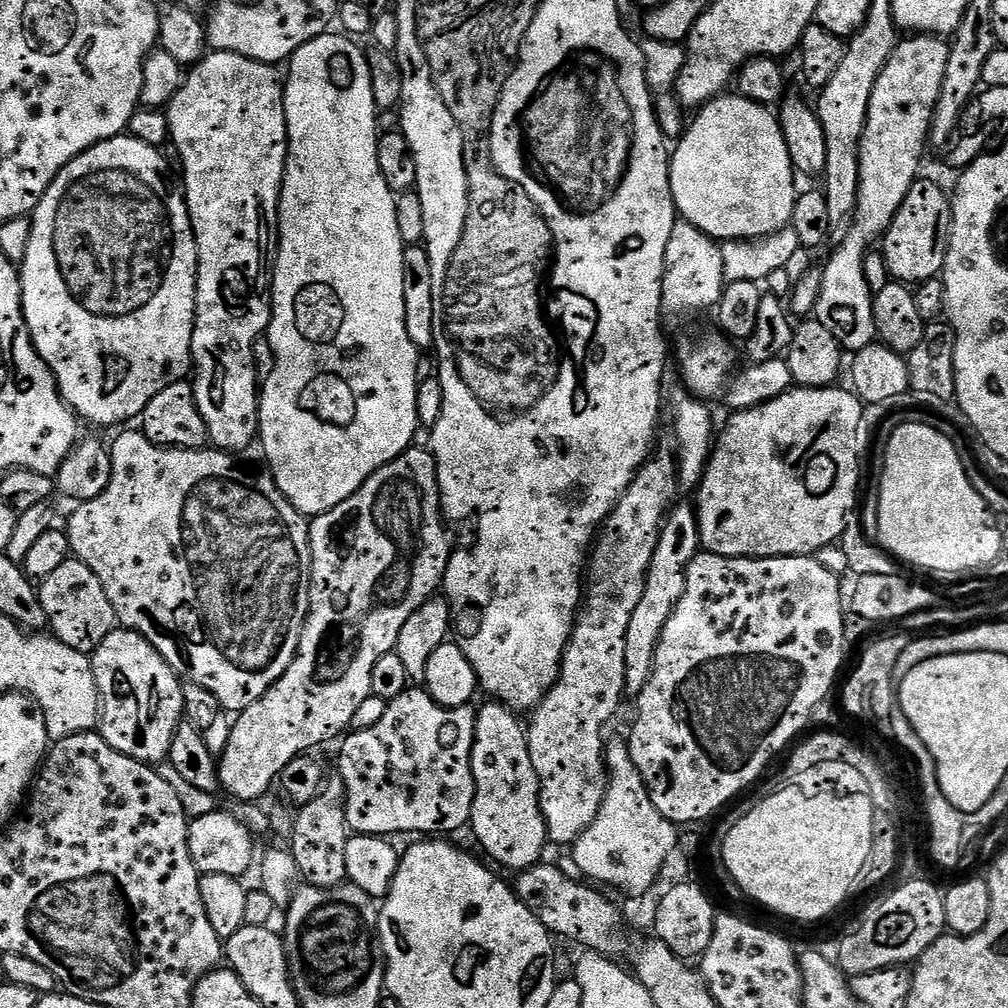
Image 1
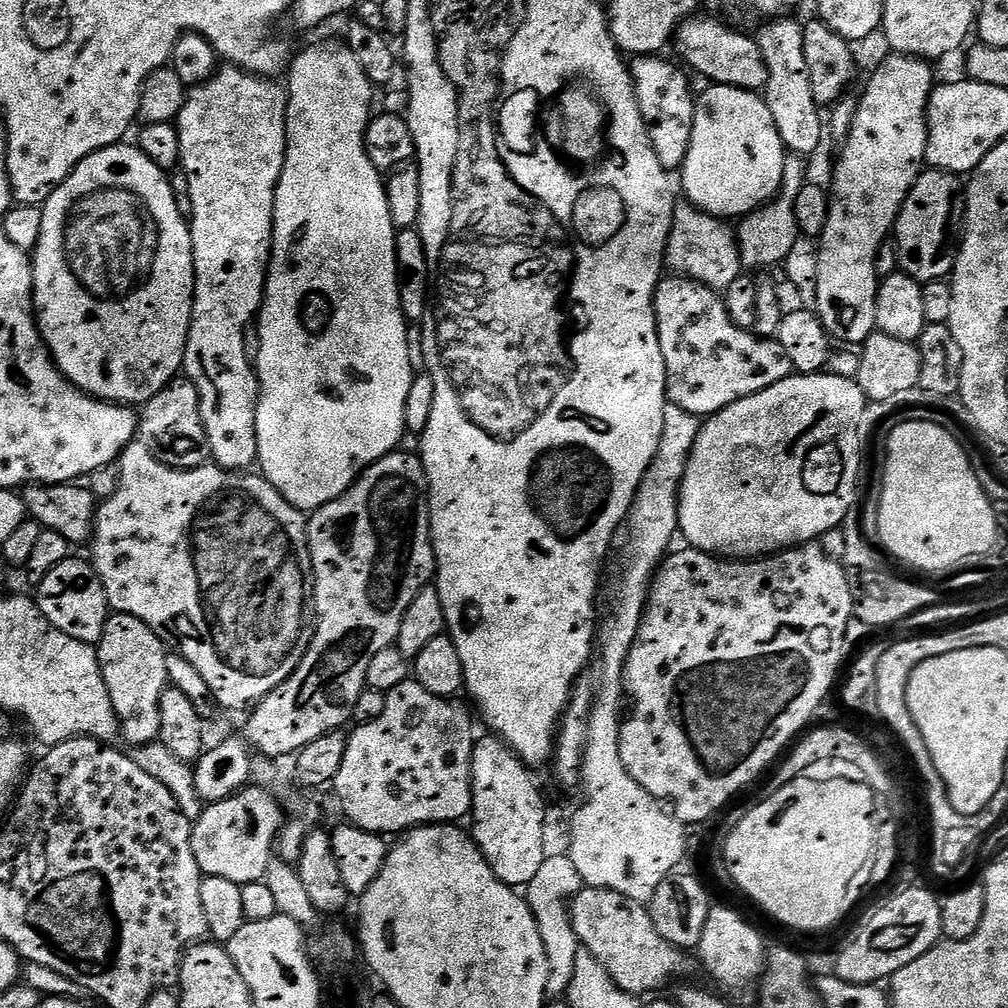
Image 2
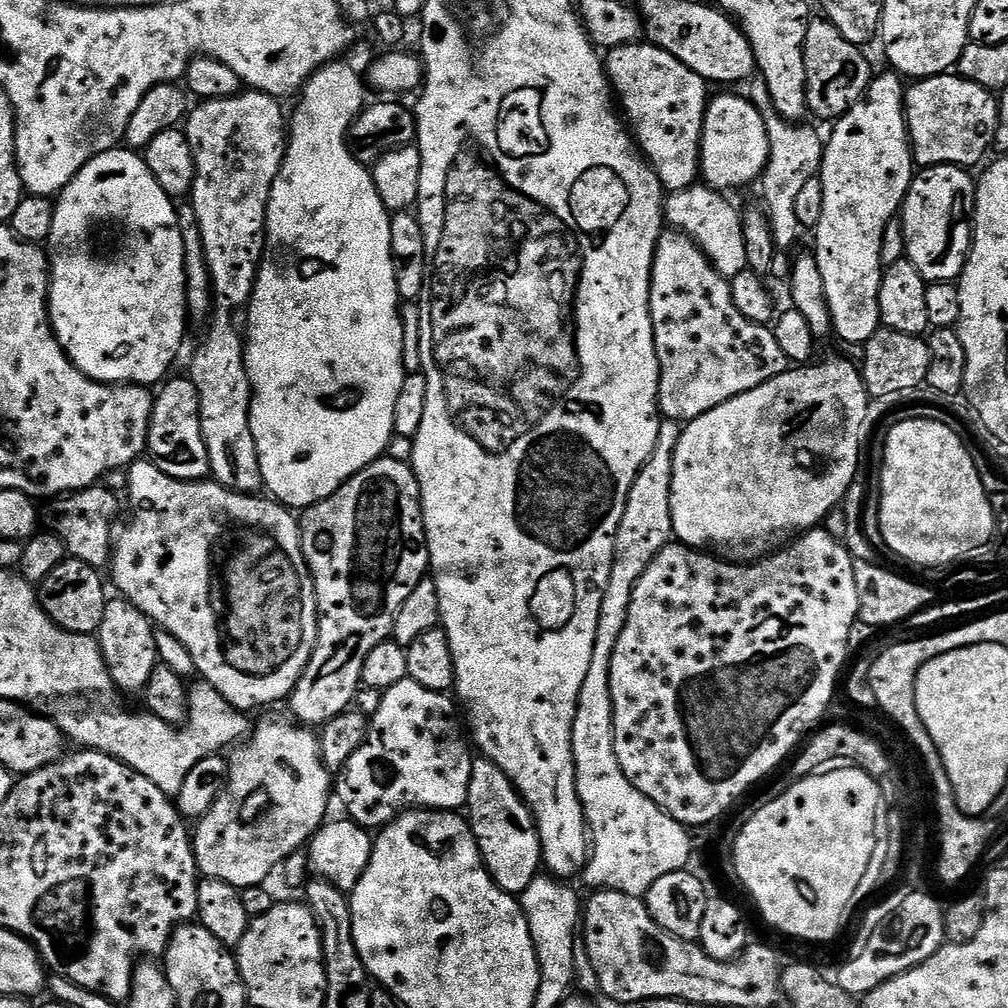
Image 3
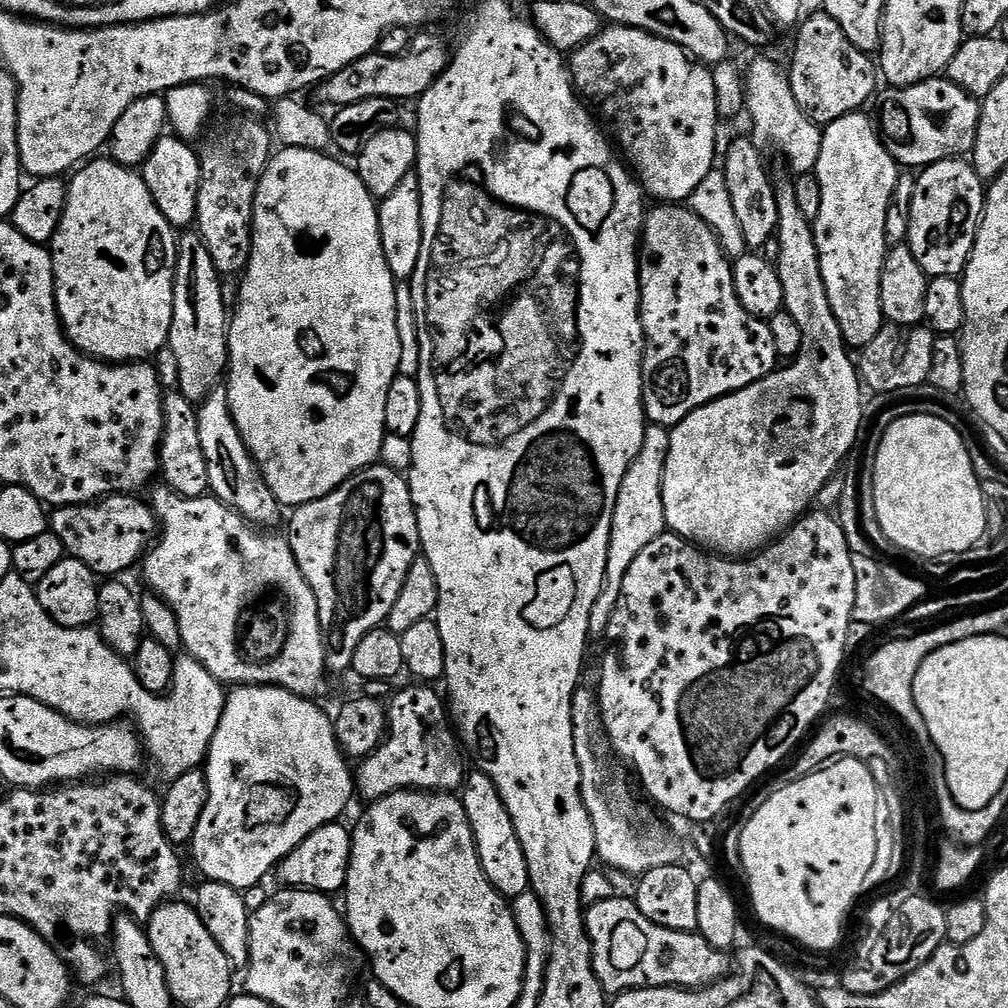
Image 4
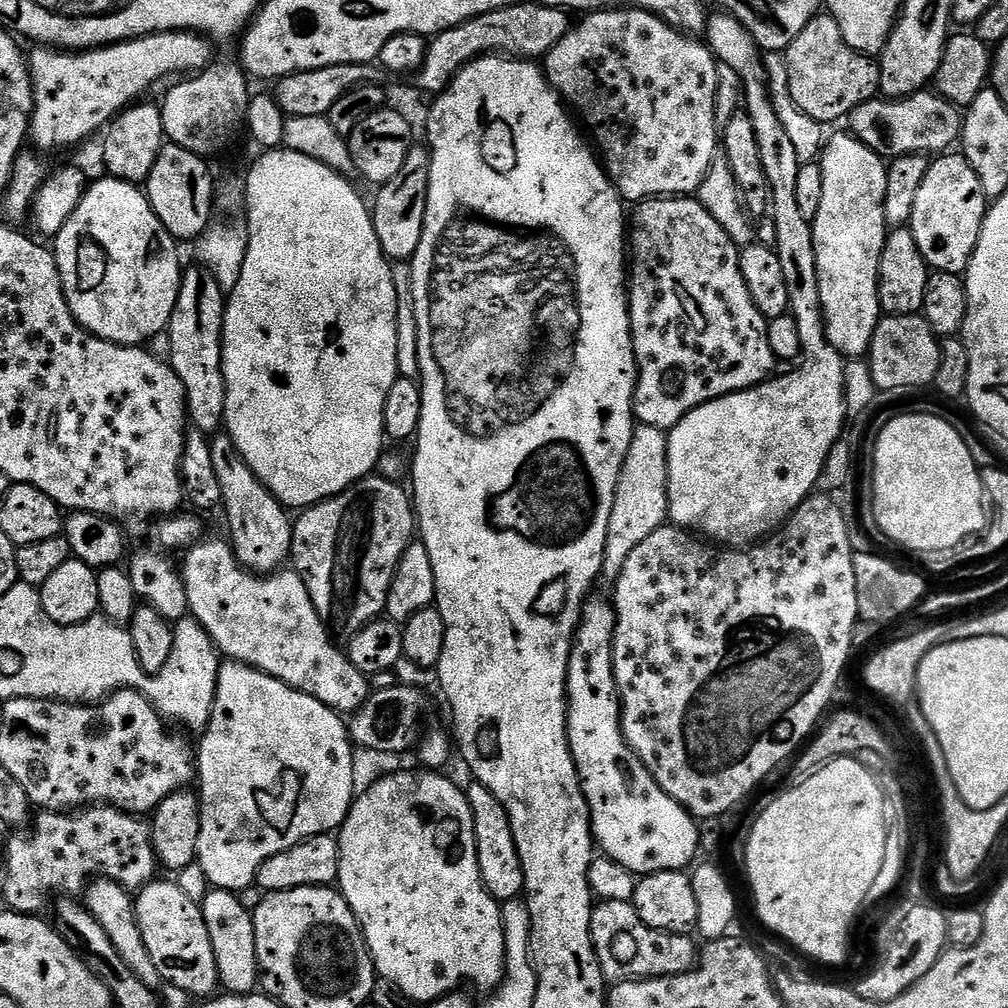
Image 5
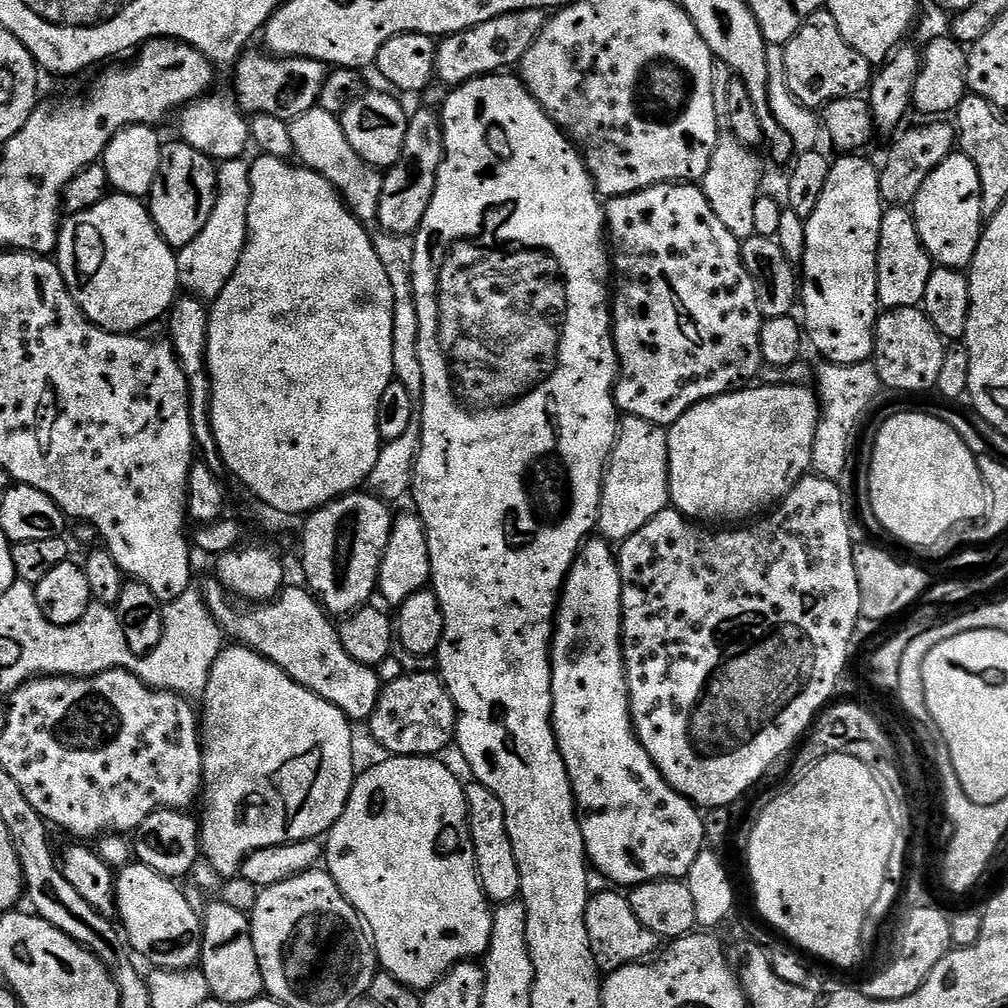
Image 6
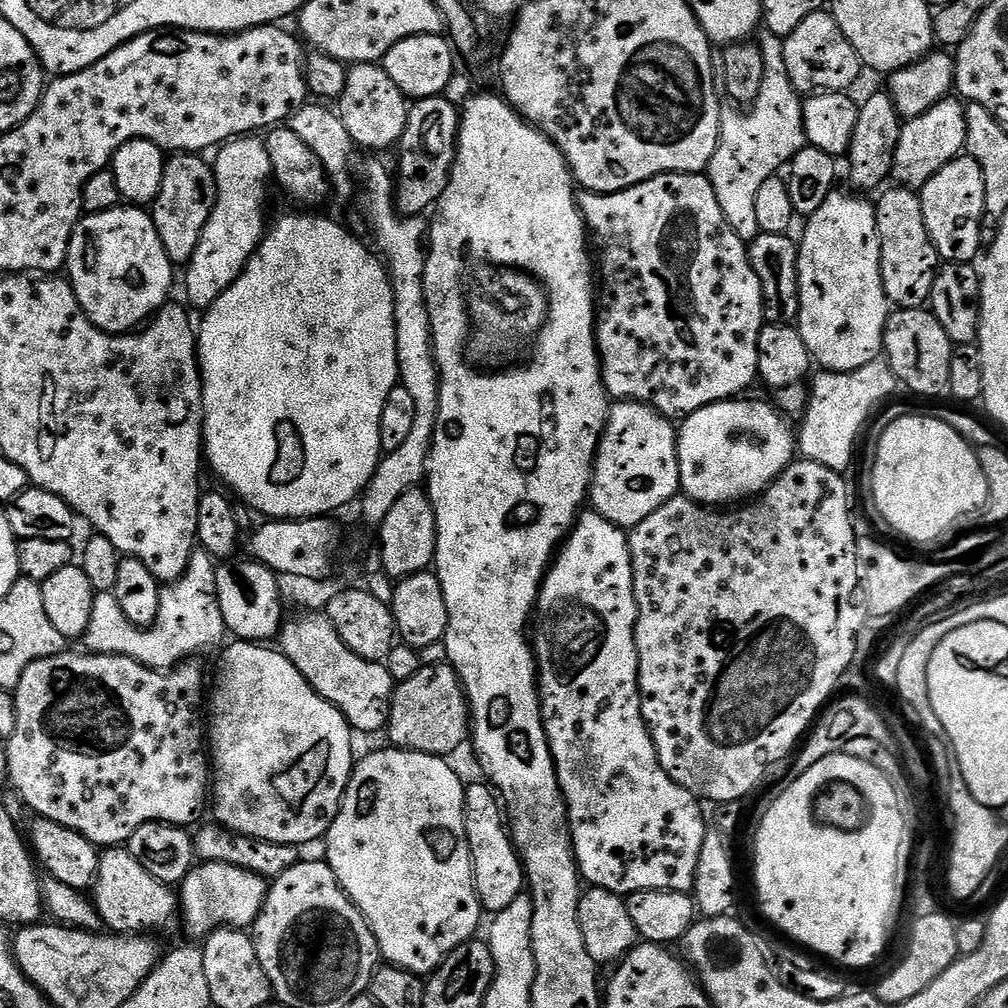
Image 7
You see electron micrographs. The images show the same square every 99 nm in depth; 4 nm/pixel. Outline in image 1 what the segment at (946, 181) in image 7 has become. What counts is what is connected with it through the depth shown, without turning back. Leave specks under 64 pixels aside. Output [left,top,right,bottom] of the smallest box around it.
[882,179,952,286]

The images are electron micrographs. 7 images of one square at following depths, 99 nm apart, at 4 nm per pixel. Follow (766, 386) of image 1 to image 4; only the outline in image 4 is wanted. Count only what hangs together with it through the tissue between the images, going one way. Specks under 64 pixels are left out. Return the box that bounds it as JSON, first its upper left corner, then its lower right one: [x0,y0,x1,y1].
[640,202,778,430]

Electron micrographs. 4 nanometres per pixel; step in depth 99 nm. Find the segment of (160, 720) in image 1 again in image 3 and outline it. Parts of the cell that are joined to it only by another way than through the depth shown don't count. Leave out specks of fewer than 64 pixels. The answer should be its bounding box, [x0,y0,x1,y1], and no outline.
[98,598,158,694]

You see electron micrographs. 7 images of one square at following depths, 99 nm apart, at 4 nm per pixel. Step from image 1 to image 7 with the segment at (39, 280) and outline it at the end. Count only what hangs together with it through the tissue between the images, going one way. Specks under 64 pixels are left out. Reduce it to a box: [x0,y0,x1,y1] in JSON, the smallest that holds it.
[66,206,172,334]

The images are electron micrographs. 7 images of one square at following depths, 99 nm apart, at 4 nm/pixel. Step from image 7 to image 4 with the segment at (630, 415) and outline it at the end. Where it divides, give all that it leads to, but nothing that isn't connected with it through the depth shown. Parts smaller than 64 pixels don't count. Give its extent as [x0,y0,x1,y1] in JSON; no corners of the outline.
[590,423,669,637]

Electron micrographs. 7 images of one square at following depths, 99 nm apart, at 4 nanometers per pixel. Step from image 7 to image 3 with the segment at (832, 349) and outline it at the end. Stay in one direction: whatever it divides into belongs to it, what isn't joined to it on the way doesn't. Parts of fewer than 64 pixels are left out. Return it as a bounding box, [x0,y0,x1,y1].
[814,71,914,346]

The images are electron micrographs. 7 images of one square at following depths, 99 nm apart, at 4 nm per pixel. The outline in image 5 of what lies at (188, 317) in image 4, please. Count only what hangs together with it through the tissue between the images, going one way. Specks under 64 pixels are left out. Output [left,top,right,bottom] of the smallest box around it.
[166,267,226,436]

